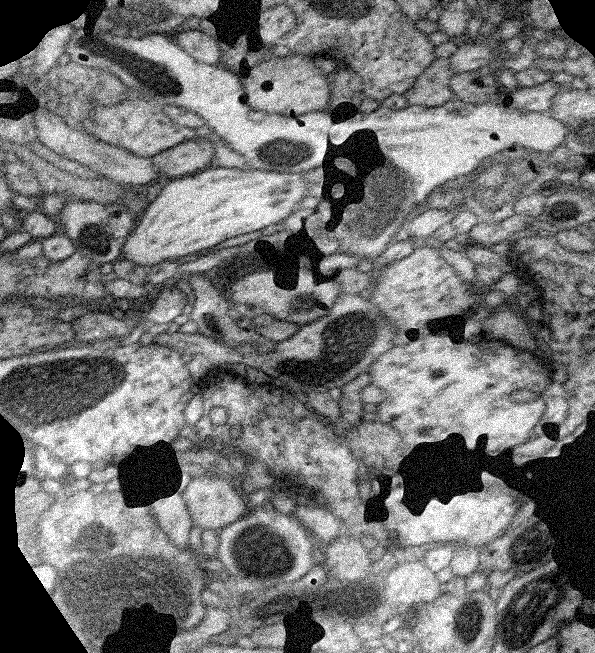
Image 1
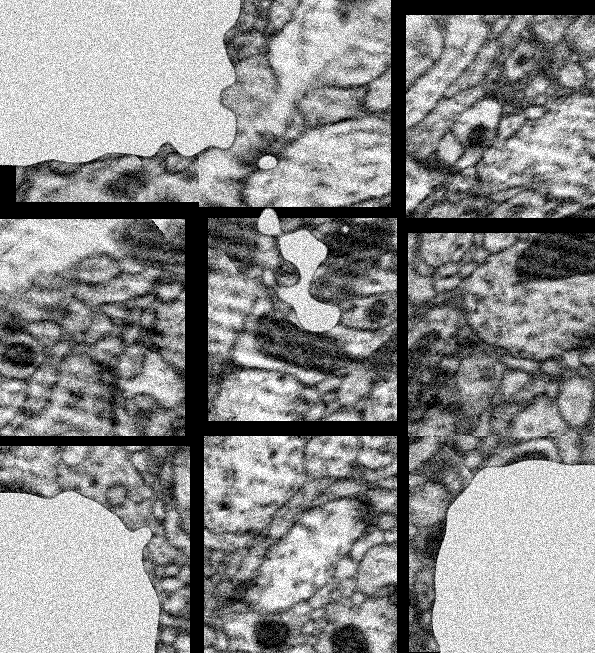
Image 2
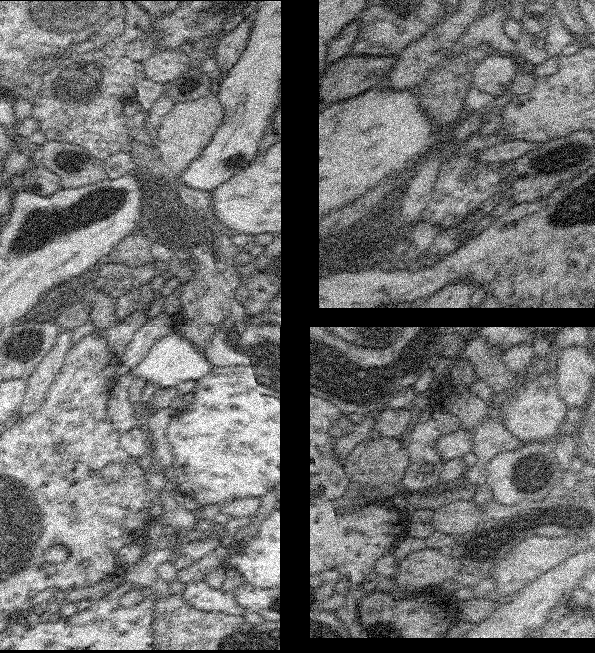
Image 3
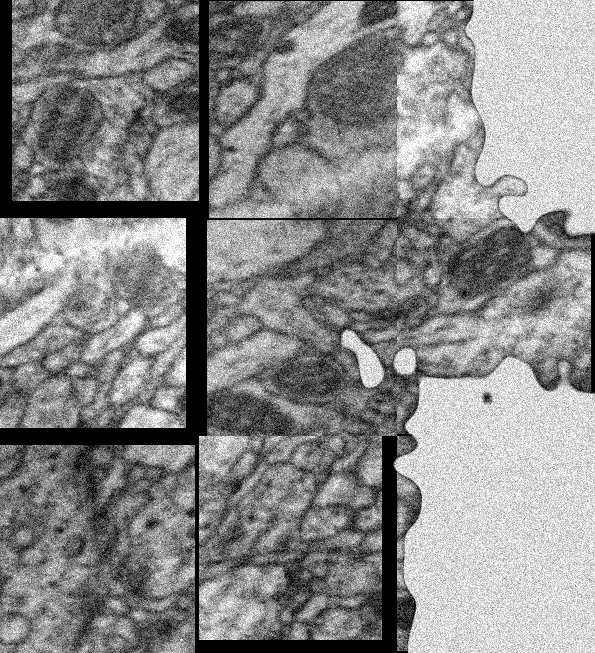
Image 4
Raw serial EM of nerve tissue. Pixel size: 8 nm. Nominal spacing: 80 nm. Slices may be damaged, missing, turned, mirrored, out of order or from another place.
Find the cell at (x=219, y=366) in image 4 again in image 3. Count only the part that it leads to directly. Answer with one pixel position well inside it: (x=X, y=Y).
(x=572, y=242)

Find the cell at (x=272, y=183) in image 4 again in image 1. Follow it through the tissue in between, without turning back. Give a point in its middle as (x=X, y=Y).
(x=185, y=158)

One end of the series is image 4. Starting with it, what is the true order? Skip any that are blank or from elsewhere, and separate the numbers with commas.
4, 3, 2, 1

